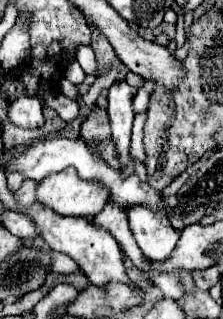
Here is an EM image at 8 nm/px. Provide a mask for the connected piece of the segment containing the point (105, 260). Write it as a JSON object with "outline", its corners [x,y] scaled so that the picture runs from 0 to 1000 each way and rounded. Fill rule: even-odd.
{"outline":[[[161,636],[143,643],[143,655],[117,655],[108,668],[135,674],[143,687],[161,687],[161,705],[188,730],[188,749],[215,762],[215,774],[323,806],[413,893],[466,906],[466,900],[484,900],[493,881],[529,881],[529,887],[556,887],[556,893],[583,893],[592,906],[610,906],[610,893],[565,862],[556,793],[547,793],[529,755],[484,724],[430,712],[413,693],[395,693],[377,680],[251,680],[251,668],[224,668],[215,655],[197,655]]]}

